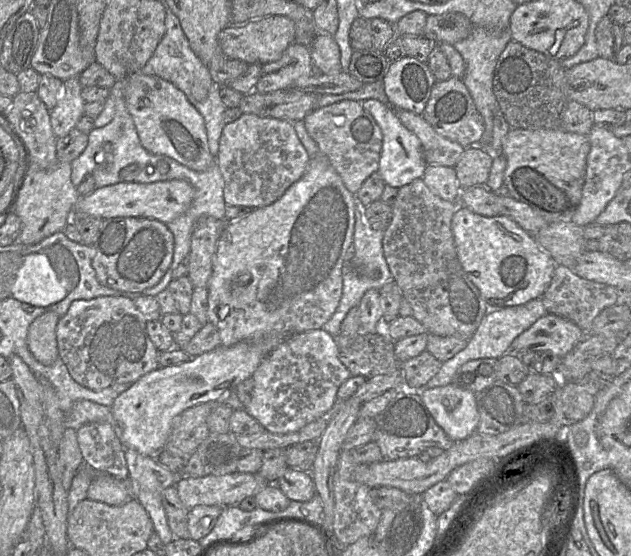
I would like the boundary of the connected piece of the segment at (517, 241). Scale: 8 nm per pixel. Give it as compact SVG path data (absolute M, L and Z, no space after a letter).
M459 204L452 217L451 229L462 268L479 289L489 309L522 305L530 300L542 298L551 283L557 264L549 253L539 246L534 236L513 219L501 214L493 217L482 216Z

